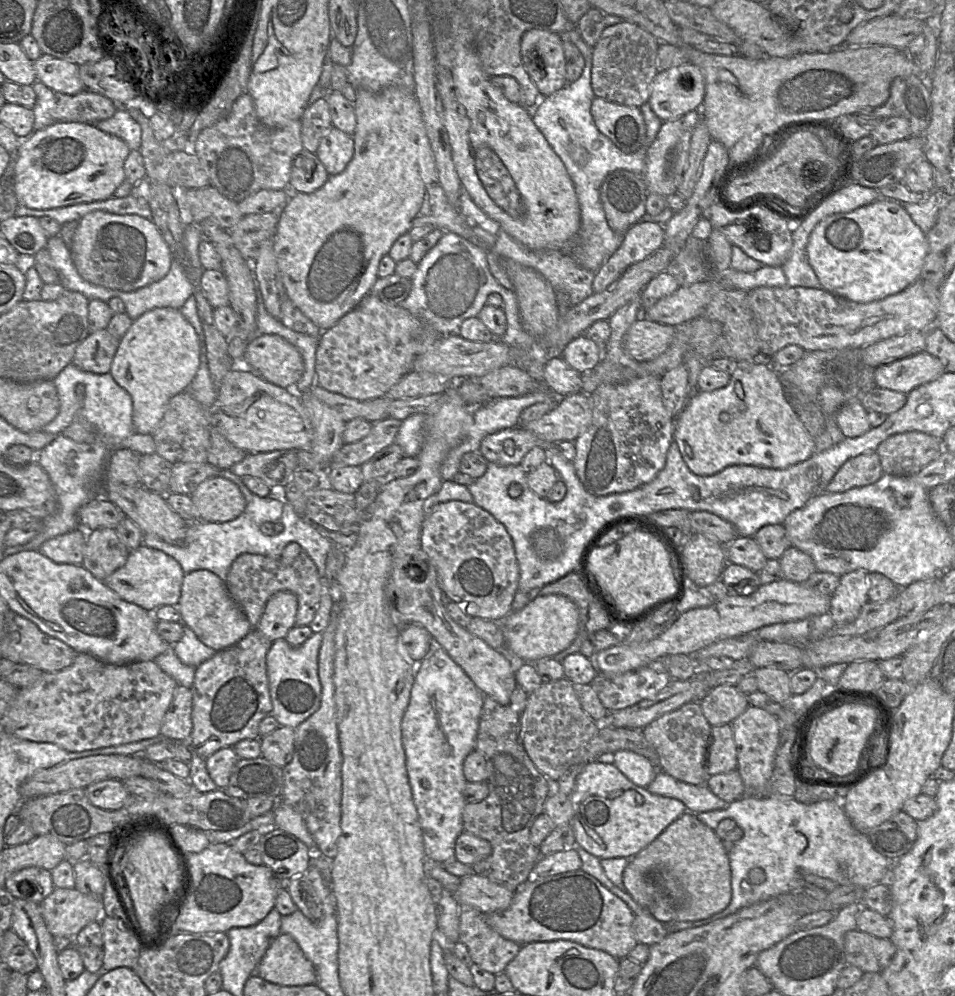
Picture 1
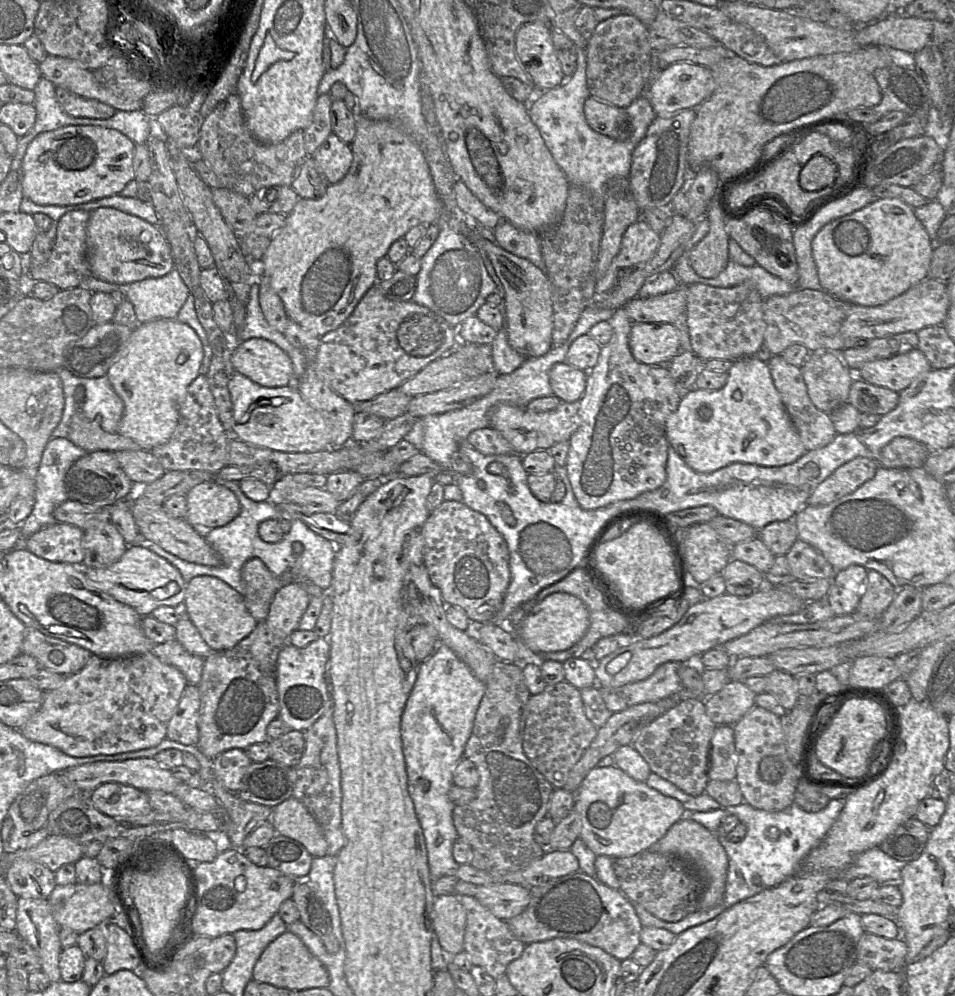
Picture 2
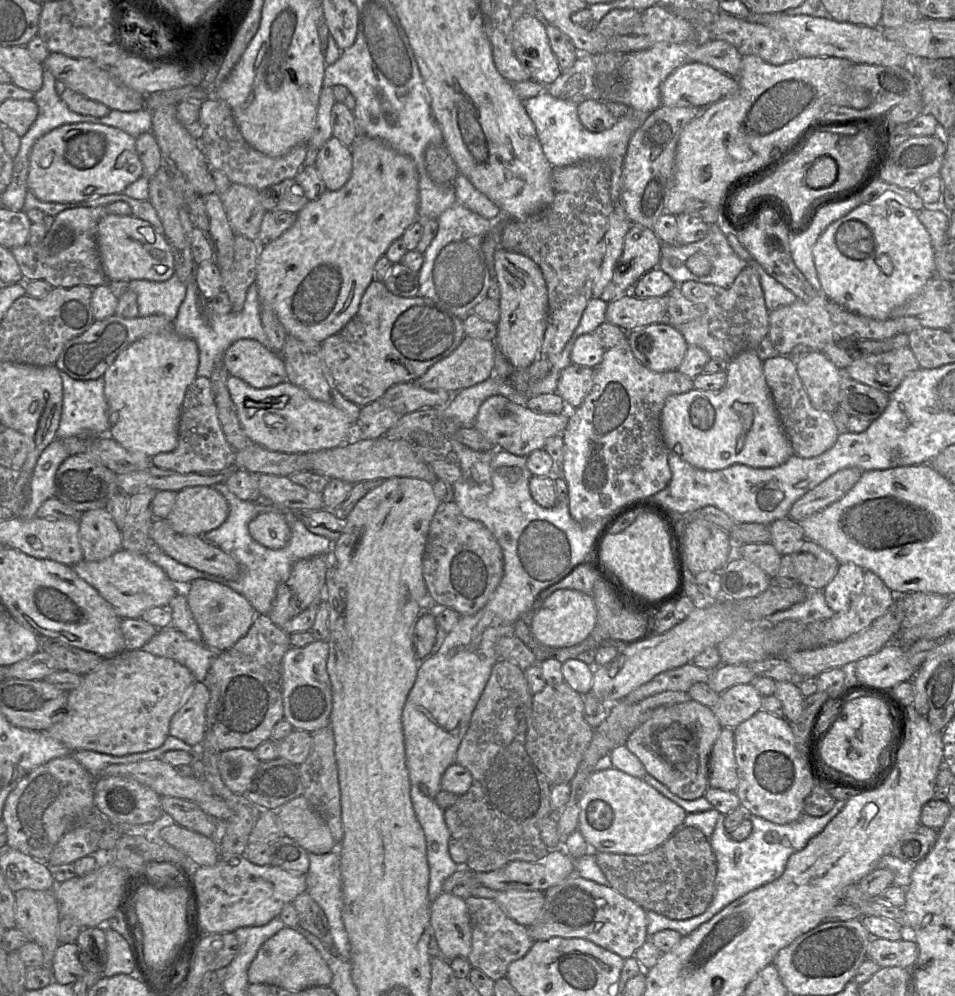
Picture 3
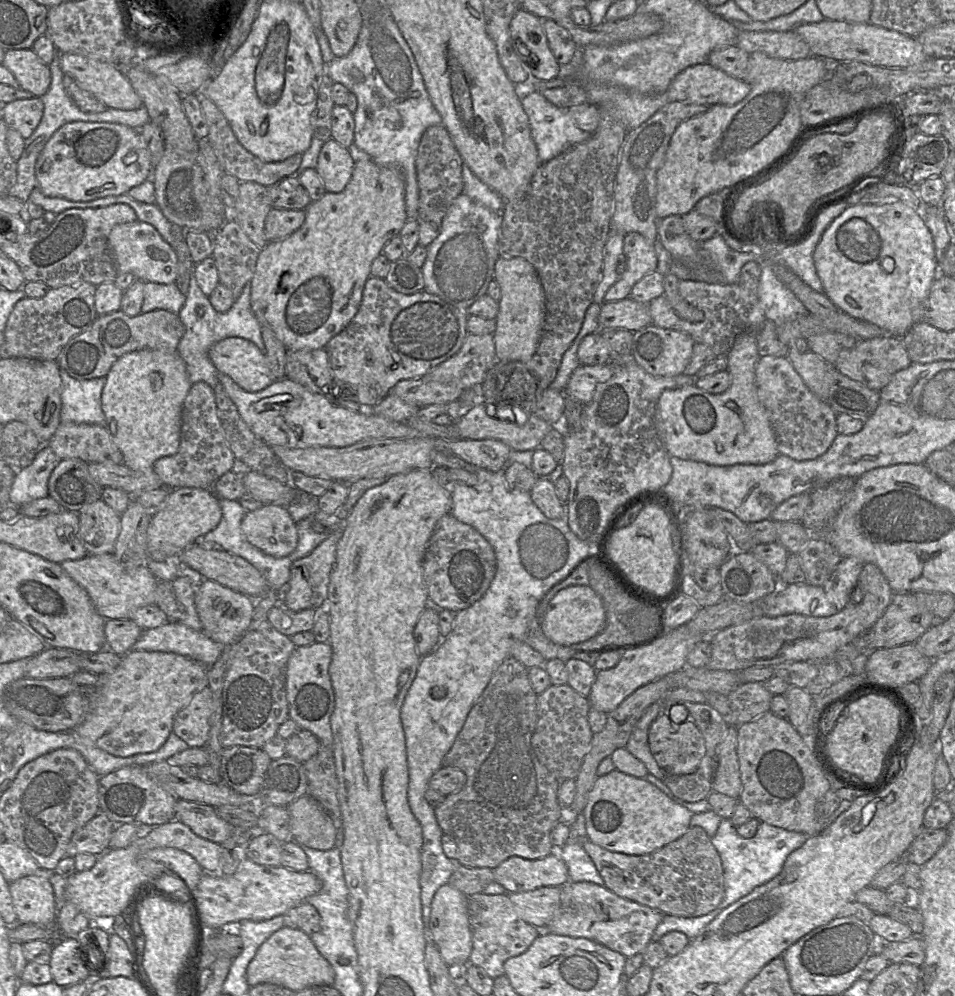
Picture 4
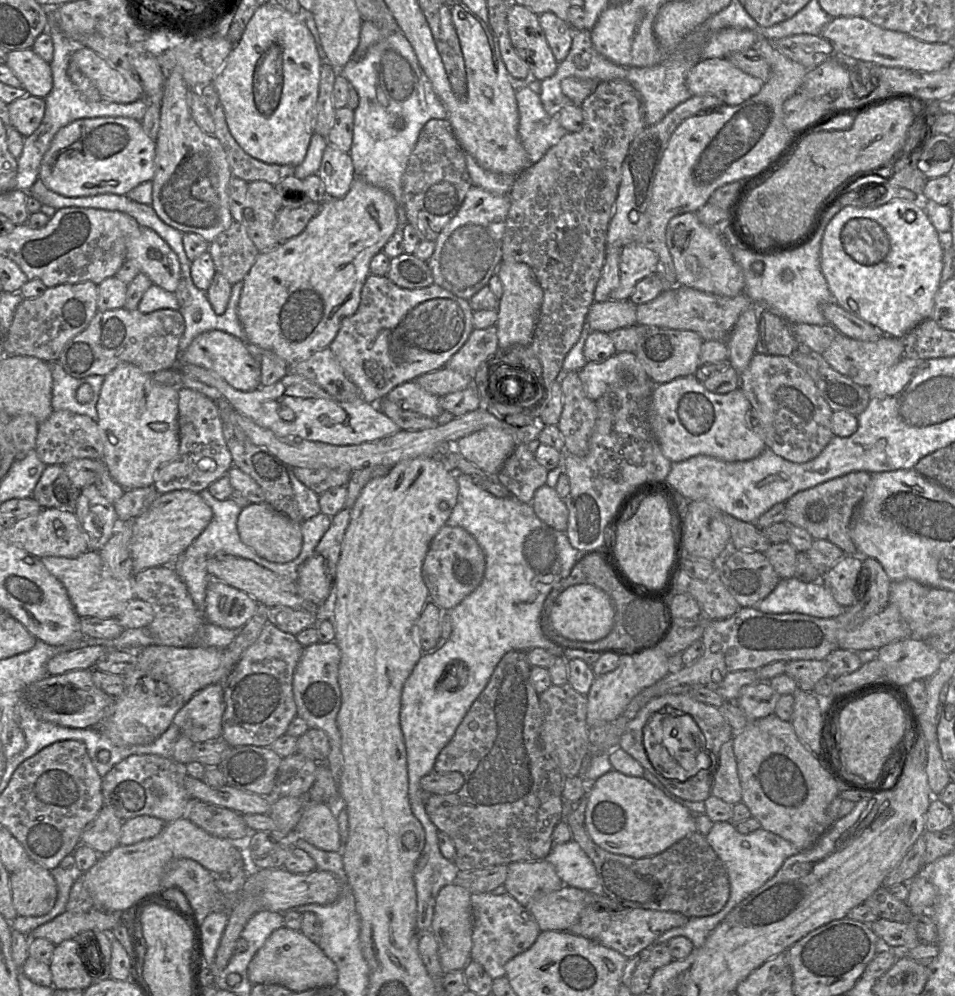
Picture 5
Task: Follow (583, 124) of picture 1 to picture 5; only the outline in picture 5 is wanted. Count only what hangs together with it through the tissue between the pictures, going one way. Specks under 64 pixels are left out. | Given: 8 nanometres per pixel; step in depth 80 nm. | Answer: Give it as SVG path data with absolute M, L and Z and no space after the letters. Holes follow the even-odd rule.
M528 86L515 92L519 112L518 133L531 164L539 161L544 154L568 133L556 116L549 115L540 96Z

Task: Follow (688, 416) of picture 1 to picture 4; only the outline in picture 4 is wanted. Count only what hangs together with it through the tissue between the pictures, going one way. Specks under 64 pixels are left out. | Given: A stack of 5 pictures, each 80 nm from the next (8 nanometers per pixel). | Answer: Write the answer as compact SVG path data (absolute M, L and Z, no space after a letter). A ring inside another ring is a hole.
M756 333L739 335L726 357L731 383L725 392L712 394L695 384L662 392L656 405L659 438L671 456L682 460L716 466L767 464L779 455L779 451L769 414L757 394L755 367L760 356Z

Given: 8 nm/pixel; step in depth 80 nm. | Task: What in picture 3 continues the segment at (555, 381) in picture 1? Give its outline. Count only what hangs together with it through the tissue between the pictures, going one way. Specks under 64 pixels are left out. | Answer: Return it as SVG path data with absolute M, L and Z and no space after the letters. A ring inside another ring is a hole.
M570 364L564 368L558 380L557 393L569 409L581 405L592 389L594 368Z

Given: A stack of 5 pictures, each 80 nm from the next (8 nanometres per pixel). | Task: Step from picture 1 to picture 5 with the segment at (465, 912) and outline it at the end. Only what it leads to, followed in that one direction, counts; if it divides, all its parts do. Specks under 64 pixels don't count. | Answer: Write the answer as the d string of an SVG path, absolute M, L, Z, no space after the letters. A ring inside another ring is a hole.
M476 893L471 895L471 960L480 964L492 979L505 976L506 963L528 950L541 930L531 913L509 894Z

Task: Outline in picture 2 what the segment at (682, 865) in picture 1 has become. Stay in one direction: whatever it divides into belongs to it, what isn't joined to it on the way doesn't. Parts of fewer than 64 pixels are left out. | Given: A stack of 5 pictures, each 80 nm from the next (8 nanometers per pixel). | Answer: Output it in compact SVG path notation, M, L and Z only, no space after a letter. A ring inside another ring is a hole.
M686 814L674 823L667 833L650 846L647 851L678 857L697 871L702 881L698 910L708 910L722 902L726 888L728 856L717 833L710 832Z

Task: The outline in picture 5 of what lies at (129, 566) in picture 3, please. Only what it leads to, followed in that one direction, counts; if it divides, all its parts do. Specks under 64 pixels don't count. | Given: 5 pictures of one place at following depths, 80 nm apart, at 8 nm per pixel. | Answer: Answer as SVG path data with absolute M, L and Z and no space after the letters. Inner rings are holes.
M87 551L75 558L50 556L40 559L47 570L63 584L80 618L117 618L127 602L136 598L131 578L124 580L114 578L104 567L99 552Z

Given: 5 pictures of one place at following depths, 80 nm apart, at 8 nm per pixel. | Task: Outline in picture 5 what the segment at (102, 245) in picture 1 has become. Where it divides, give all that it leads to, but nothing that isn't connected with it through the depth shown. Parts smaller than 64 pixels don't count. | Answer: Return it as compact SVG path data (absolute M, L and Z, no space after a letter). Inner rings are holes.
M141 228L138 236L127 241L126 260L133 261L152 284L168 292L174 293L182 279L177 255L149 228Z

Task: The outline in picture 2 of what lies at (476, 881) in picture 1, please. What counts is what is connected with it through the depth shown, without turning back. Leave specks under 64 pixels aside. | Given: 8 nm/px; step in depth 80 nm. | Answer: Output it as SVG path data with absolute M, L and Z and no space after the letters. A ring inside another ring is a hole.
M514 884L478 886L475 898L497 918L507 921L521 914L530 902L530 889Z

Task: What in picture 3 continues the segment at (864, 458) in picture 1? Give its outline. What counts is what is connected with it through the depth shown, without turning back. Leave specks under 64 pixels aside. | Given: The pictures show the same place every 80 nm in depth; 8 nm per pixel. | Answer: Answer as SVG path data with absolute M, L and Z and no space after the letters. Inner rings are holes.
M846 468L836 472L799 498L792 505L788 518L801 522L804 518L823 510L830 504L842 498L859 481L862 474L863 471L859 468Z

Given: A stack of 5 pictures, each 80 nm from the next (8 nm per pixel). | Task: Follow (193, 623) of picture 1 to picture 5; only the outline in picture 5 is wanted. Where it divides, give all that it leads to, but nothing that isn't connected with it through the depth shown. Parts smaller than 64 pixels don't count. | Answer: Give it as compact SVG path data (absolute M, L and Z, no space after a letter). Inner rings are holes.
M211 579L206 589L205 623L241 629L252 618L258 602L247 593Z

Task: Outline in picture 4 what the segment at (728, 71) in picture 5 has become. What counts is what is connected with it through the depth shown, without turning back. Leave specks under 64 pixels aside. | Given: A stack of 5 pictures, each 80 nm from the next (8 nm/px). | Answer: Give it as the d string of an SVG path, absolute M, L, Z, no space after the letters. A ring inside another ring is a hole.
M705 62L679 73L666 92L671 102L714 106L735 105L746 98L750 90L750 85L744 80Z

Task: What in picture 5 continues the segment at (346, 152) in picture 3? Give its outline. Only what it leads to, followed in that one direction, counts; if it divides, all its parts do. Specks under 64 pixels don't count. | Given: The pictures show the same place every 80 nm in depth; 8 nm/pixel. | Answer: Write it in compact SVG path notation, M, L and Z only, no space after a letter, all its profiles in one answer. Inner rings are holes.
M329 144L323 153L318 175L324 183L326 198L345 196L356 178L350 152Z

